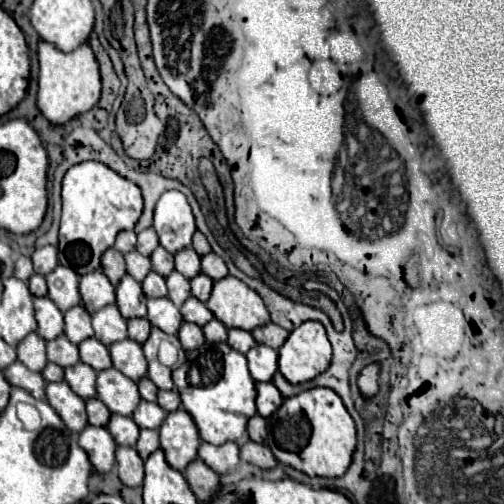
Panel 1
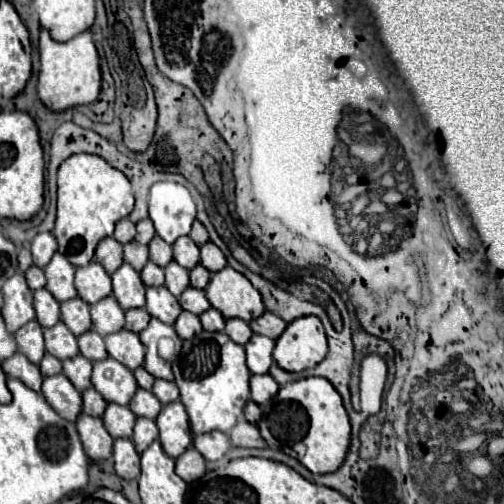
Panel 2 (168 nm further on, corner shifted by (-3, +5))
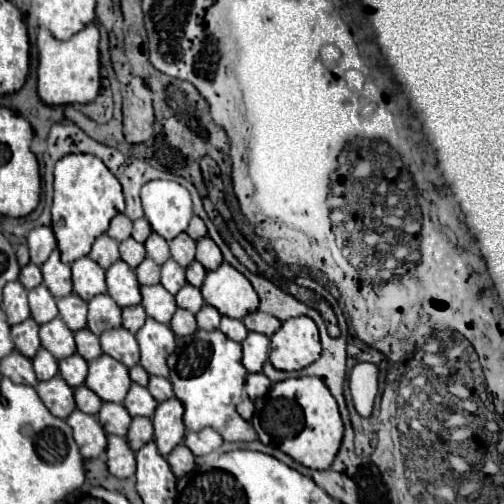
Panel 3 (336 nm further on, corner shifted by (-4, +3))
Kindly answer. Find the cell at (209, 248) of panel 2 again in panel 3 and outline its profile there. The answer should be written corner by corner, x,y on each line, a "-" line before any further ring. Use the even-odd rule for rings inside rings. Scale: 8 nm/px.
204,236
204,240
196,242
196,260
206,268
206,270
216,270
222,264
222,252
214,244
210,236

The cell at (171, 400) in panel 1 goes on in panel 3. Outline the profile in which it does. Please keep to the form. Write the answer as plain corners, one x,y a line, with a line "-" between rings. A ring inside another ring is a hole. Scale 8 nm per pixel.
150,376
148,392
150,392
158,402
164,402
164,400
168,400
168,398
174,396
170,380
168,380
168,378
160,378
160,376

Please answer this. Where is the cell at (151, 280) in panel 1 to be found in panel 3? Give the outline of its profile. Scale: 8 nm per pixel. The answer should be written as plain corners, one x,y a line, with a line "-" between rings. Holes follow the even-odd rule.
144,258
136,268
136,276
140,284
158,284
160,282
160,266
152,258

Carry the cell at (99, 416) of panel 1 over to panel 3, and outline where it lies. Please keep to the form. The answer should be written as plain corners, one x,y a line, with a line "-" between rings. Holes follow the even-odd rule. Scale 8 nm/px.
80,386
74,390
74,400
76,400
78,410
82,410
84,414
92,414
92,416
96,416
96,412
102,406
102,400
86,386

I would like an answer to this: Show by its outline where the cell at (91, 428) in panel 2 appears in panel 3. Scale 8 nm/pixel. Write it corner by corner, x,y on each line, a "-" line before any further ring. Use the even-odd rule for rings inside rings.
74,410
66,420
74,430
74,440
84,458
98,458
106,450
106,432
100,428
96,416
88,416
80,410

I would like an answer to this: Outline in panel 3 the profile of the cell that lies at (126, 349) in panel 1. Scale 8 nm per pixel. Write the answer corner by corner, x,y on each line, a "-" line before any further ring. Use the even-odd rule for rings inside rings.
112,328
108,332
102,332
100,336
100,346
104,350
104,354
116,358
118,362
122,362
124,366
132,368
138,364
140,360
140,352
138,352
138,342
134,338
134,334
130,334
126,328

